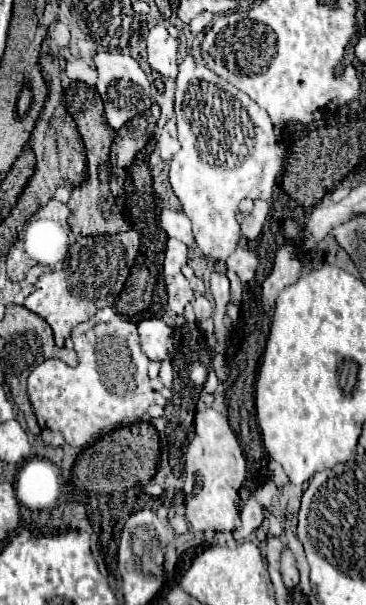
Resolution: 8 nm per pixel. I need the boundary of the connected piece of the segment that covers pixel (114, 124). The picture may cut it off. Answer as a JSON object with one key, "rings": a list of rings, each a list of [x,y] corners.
{"rings":[[[99,52],[95,56],[99,80],[97,90],[101,94],[103,106],[105,106],[105,118],[113,130],[119,130],[125,122],[135,118],[137,114],[143,114],[151,108],[151,82],[147,74],[141,70],[141,66],[127,54],[121,52]]]}

